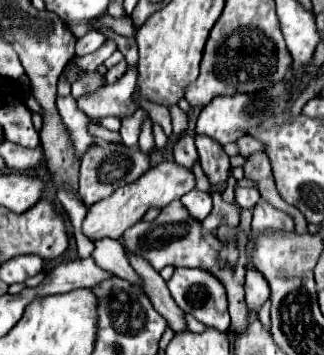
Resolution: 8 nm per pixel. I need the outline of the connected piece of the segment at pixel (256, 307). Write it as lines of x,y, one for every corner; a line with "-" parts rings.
248,271
246,273
246,283
244,283
244,291
246,291
246,305
250,311
260,311
262,305
268,301
270,297
270,289
268,283
264,281
262,273
258,271

